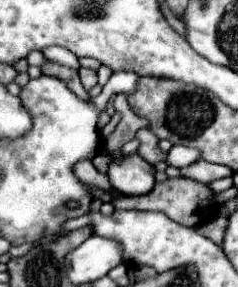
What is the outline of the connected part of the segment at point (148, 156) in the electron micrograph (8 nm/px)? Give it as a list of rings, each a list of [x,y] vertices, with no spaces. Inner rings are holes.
[[[140,129],[138,139],[140,139],[140,149],[138,149],[140,157],[144,157],[152,165],[158,161],[166,161],[166,153],[160,151],[160,147],[158,147],[160,139],[150,129]]]

